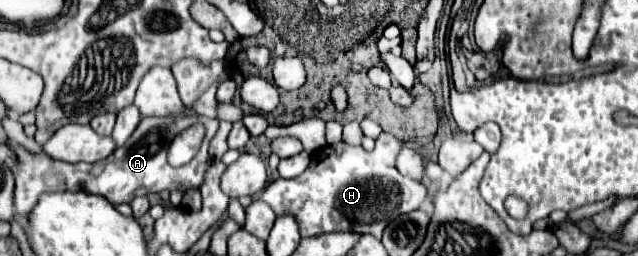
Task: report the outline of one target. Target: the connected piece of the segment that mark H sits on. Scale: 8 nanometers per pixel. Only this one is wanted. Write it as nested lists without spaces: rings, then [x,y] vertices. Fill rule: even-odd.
[[[381,134],[371,152],[345,142],[325,146],[311,156],[309,168],[291,180],[277,178],[261,198],[275,210],[277,216],[293,214],[299,222],[301,236],[323,232],[357,232],[381,238],[383,228],[401,214],[417,210],[427,196],[419,180],[405,178],[395,168],[395,156],[401,142],[391,134]]]

